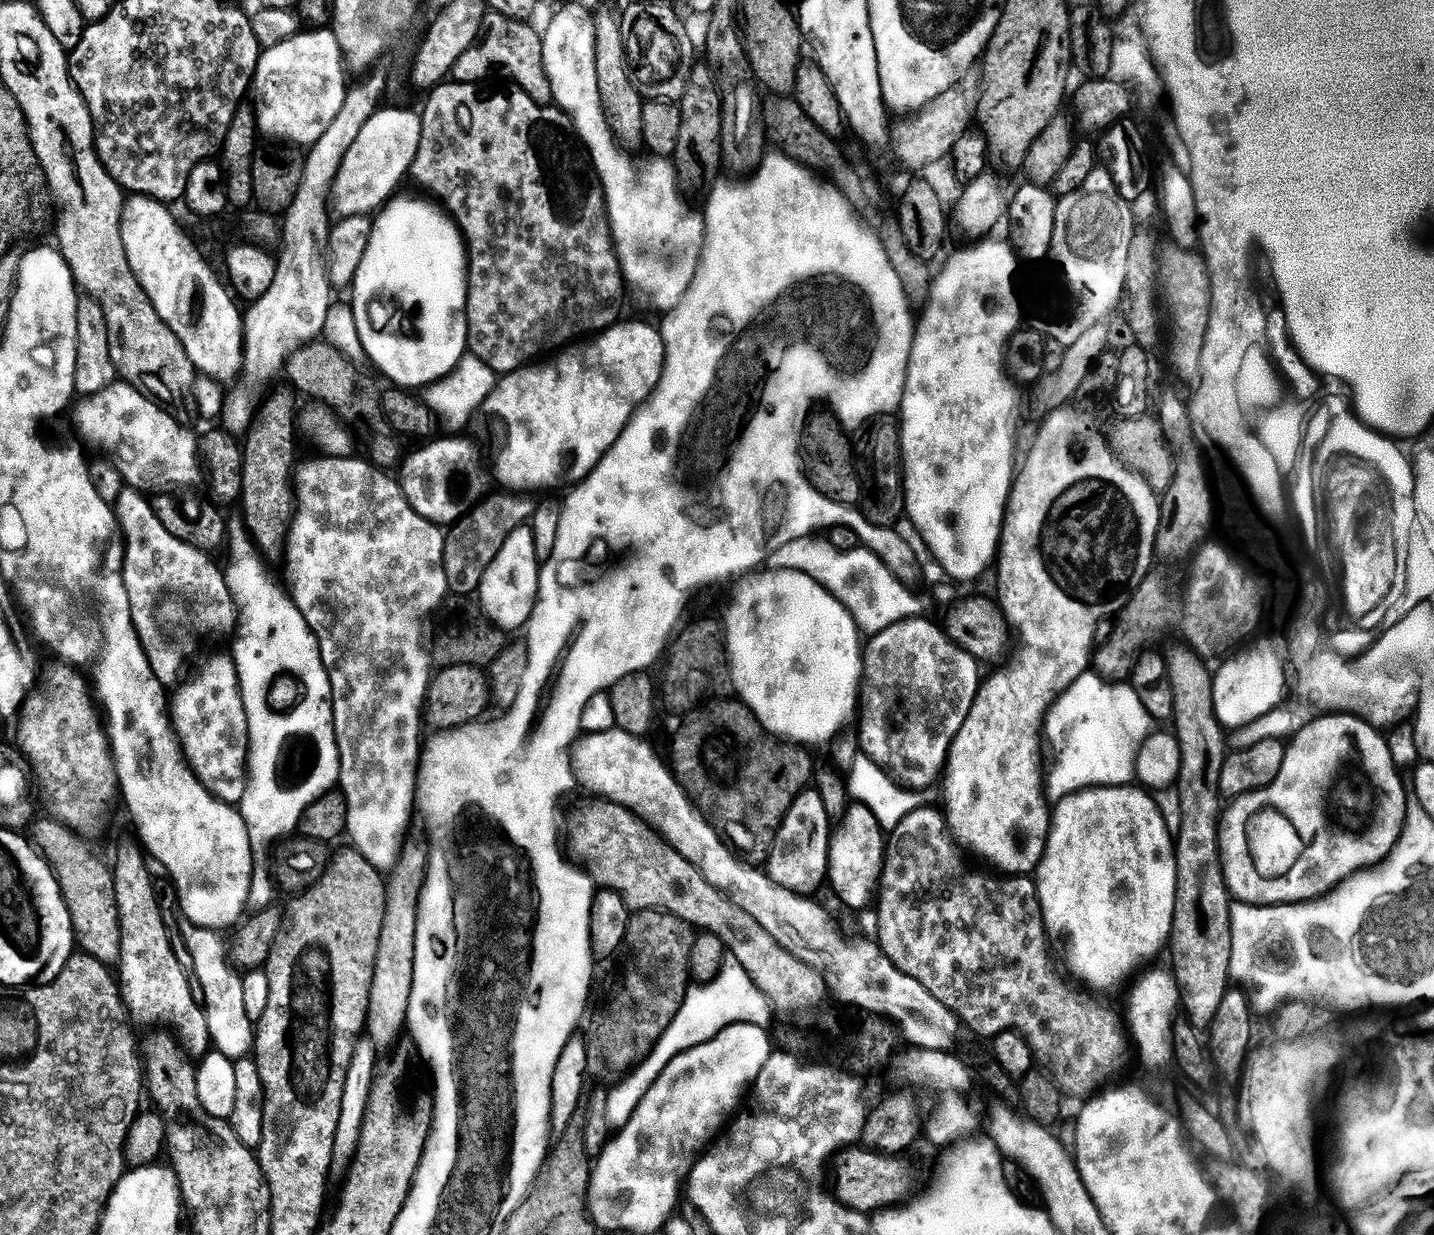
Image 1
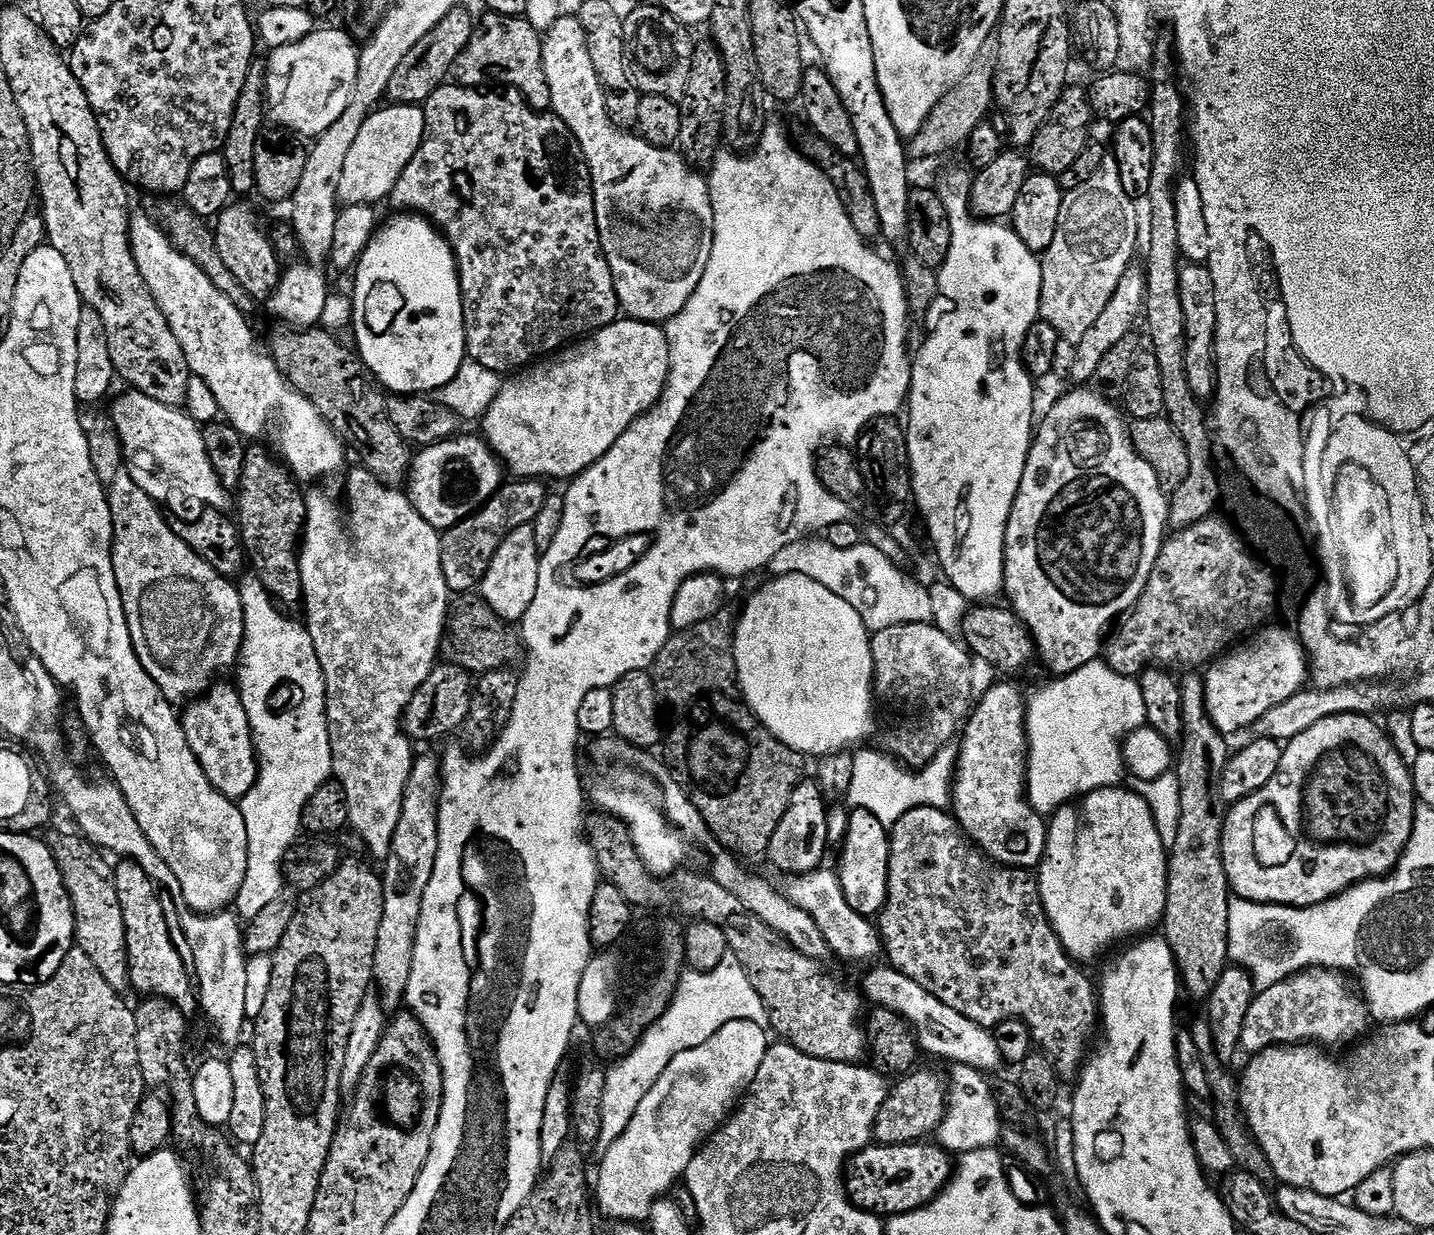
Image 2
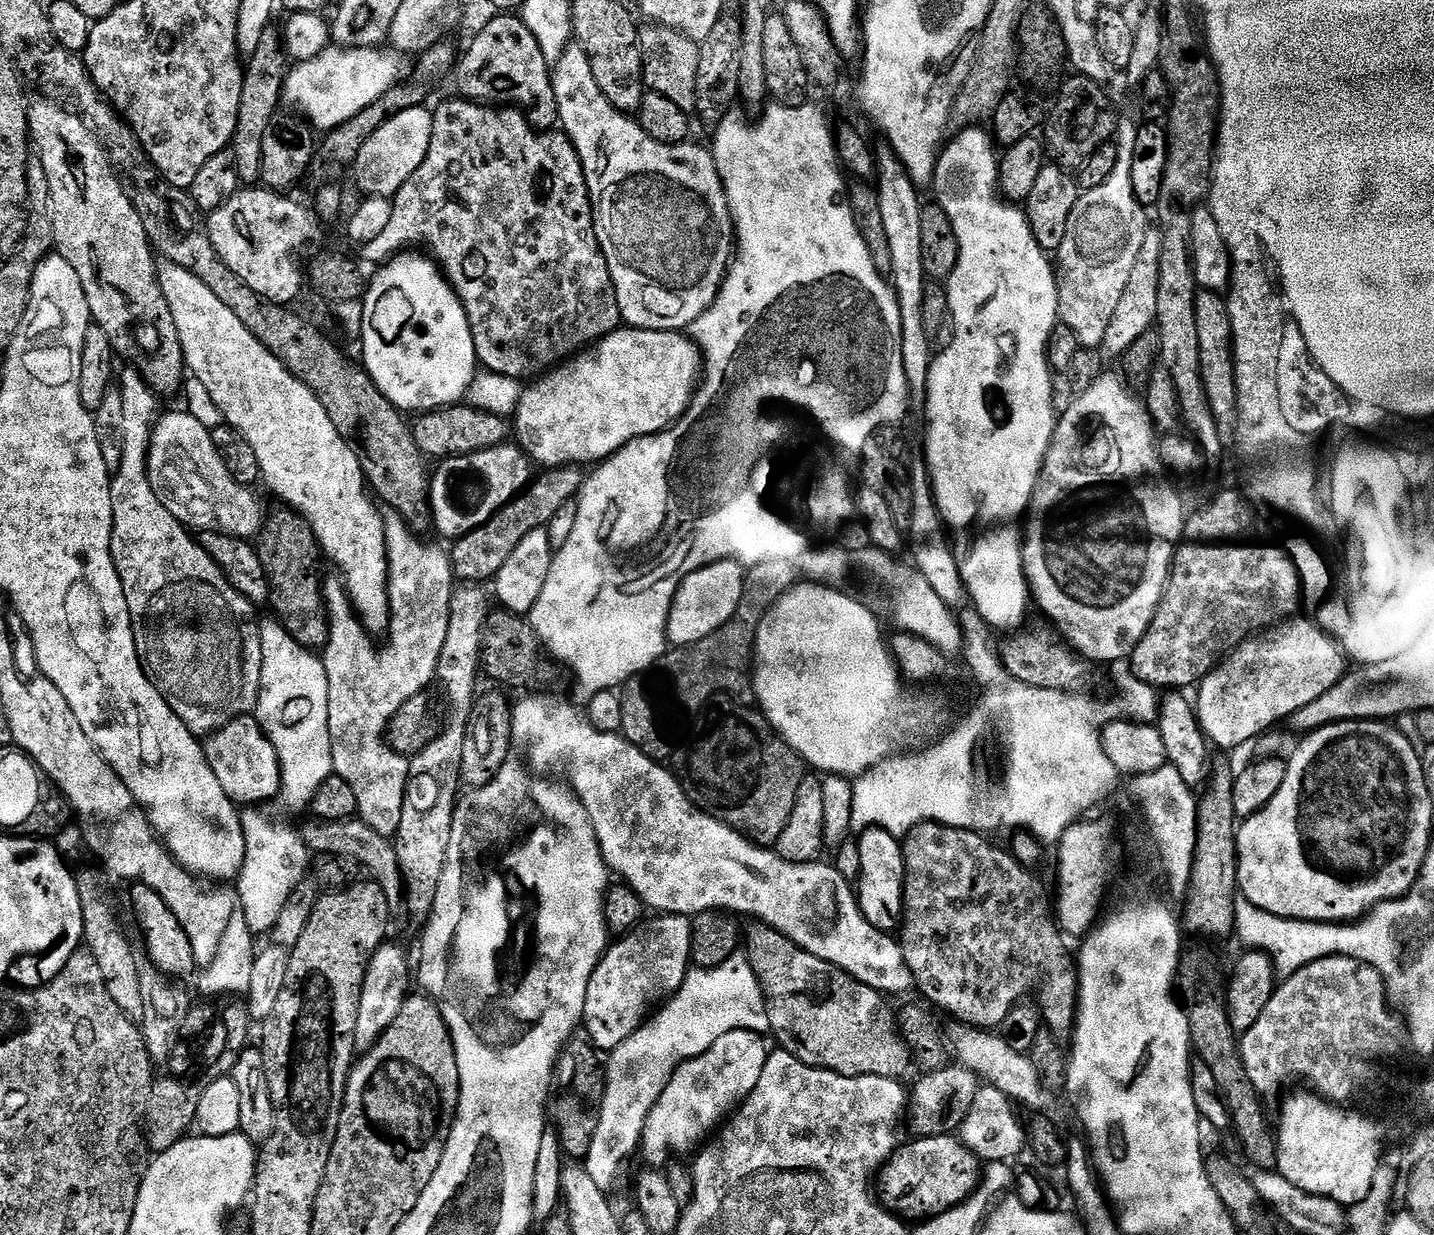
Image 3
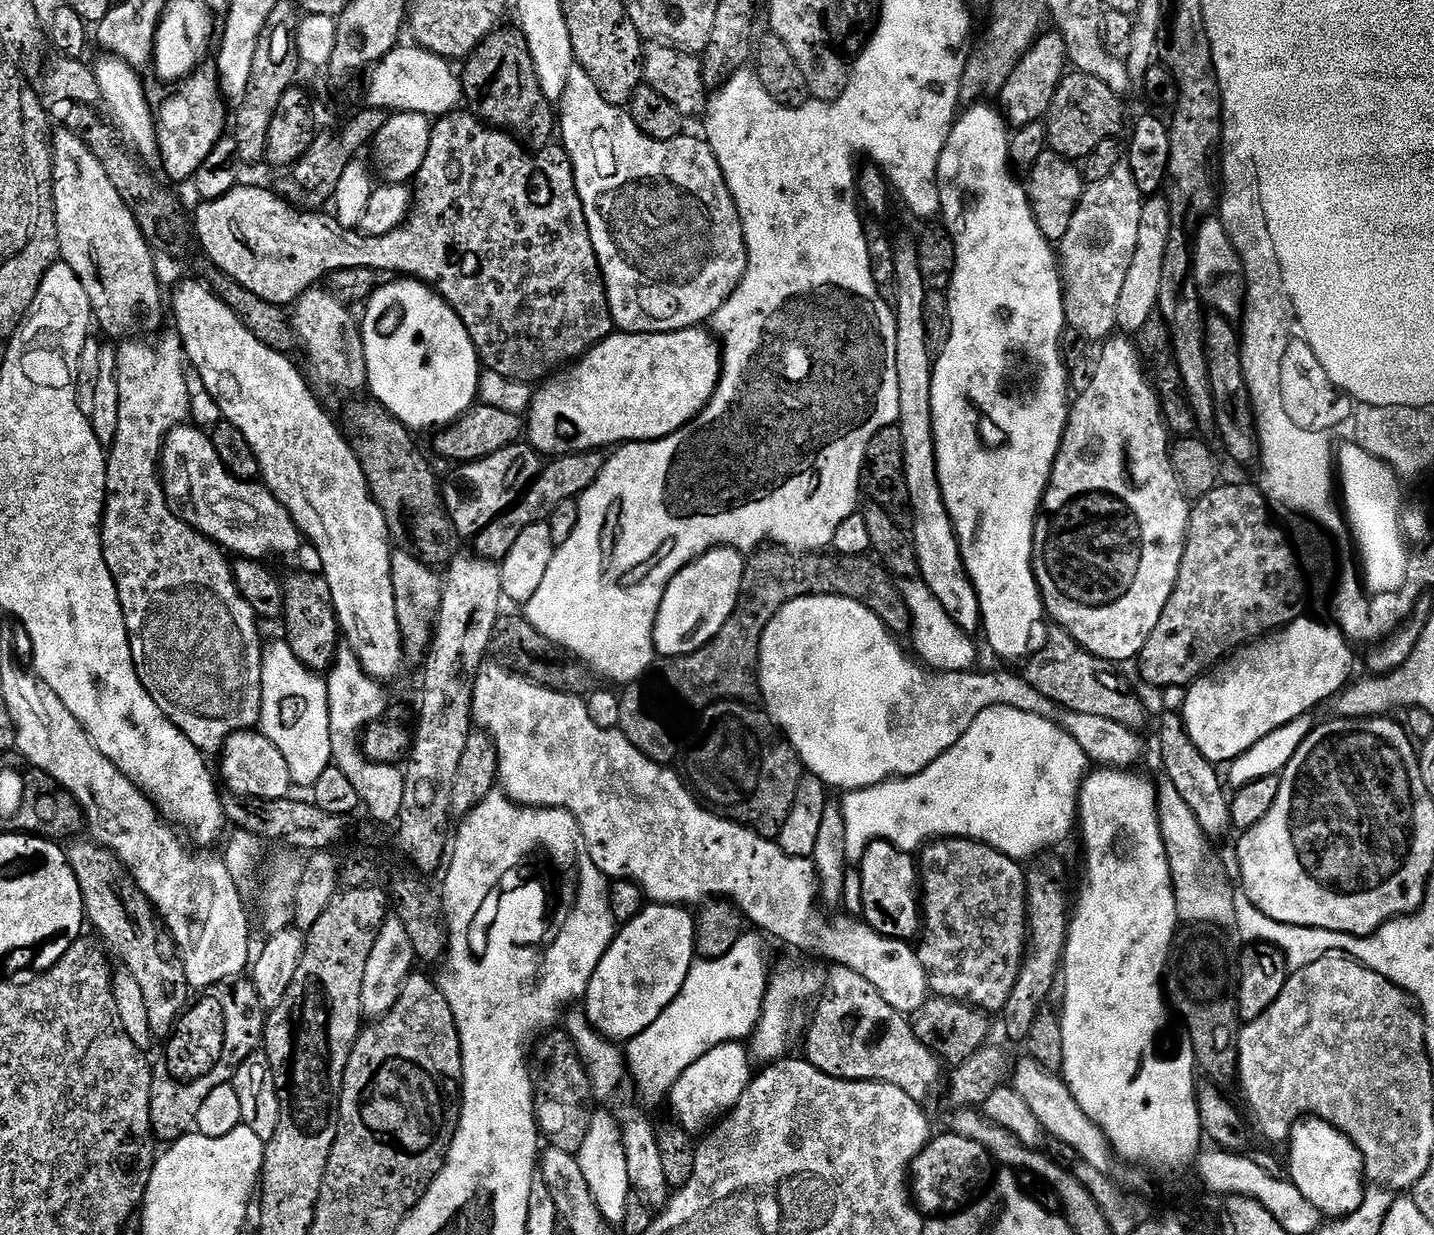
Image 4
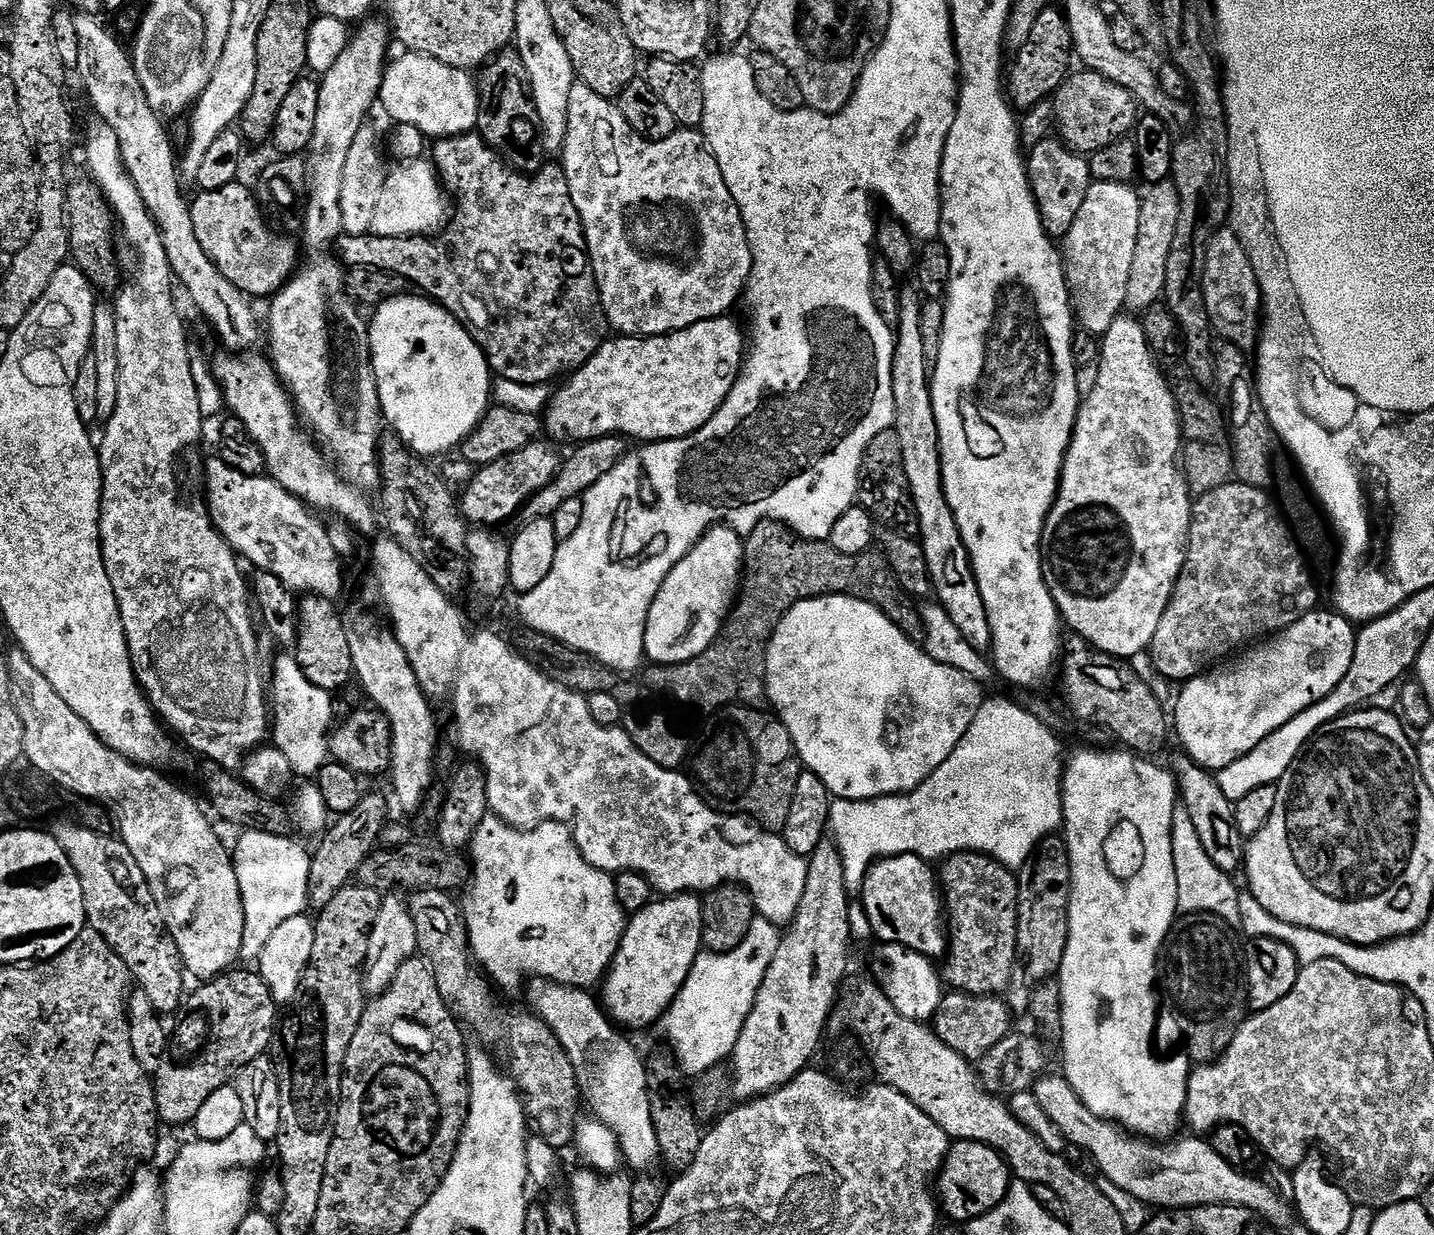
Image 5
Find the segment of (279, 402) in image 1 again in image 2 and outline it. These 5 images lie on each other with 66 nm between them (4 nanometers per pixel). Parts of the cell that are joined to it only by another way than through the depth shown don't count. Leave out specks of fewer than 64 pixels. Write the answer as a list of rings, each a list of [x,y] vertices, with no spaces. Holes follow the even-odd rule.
[[[249,447],[246,451],[242,482],[238,489],[239,539],[250,564],[256,567],[255,575],[260,584],[267,589],[277,605],[288,609],[295,604],[297,607],[304,598],[298,549],[307,505],[305,493],[296,489],[297,481],[290,475],[289,469],[273,453],[272,456],[264,448]]]

